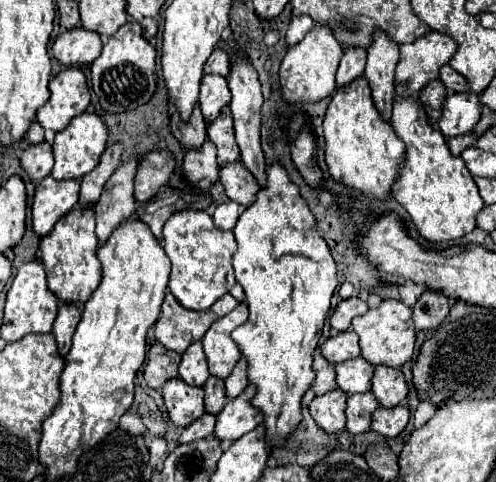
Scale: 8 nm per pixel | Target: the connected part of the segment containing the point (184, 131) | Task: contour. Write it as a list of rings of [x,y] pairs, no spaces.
[[[200,106],[194,108],[188,120],[182,120],[176,110],[170,116],[170,130],[184,148],[200,148],[200,144],[204,144],[206,140],[206,122],[200,112]]]

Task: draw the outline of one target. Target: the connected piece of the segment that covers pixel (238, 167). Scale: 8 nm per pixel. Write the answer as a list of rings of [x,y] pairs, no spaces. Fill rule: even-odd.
[[[240,160],[220,166],[220,182],[224,184],[226,196],[244,208],[252,204],[256,192],[260,190],[252,172]]]

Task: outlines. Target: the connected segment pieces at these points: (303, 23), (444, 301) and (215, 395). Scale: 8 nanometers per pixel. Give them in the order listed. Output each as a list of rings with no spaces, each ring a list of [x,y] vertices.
[[[294,16],[292,18],[292,24],[290,24],[290,30],[286,34],[286,42],[288,46],[290,44],[298,44],[298,40],[302,40],[302,36],[306,36],[306,32],[310,32],[310,28],[314,28],[314,20],[310,16]]]
[[[426,290],[414,304],[414,326],[416,330],[434,330],[438,328],[450,312],[450,300],[438,292]]]
[[[210,376],[204,384],[204,392],[206,392],[206,412],[210,414],[218,414],[224,404],[228,402],[228,396],[224,392],[224,380],[222,378],[216,378],[216,376]]]

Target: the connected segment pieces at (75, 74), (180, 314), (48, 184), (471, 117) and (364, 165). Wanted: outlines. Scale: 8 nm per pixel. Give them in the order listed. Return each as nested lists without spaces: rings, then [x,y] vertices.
[[[72,66],[50,80],[50,100],[38,108],[36,120],[42,128],[60,132],[74,116],[82,114],[88,104],[90,90],[86,76],[78,66]]]
[[[168,292],[162,302],[160,318],[154,324],[156,340],[162,342],[166,348],[182,354],[192,342],[196,342],[204,336],[204,332],[210,328],[212,322],[226,316],[236,306],[238,306],[238,300],[232,294],[224,294],[208,310],[194,312],[194,310],[186,310]]]
[[[50,174],[36,186],[32,204],[32,226],[38,236],[46,236],[58,218],[78,204],[80,180],[56,180]]]
[[[462,92],[450,94],[446,98],[438,126],[446,138],[454,138],[472,132],[478,120],[480,120],[478,96],[472,92]]]
[[[364,76],[338,88],[332,96],[324,118],[324,138],[326,164],[334,180],[364,192],[364,196],[368,198],[382,200],[390,194],[392,182],[396,180],[398,168],[404,158],[404,144],[396,136],[394,126],[384,120],[374,106],[372,88]]]

